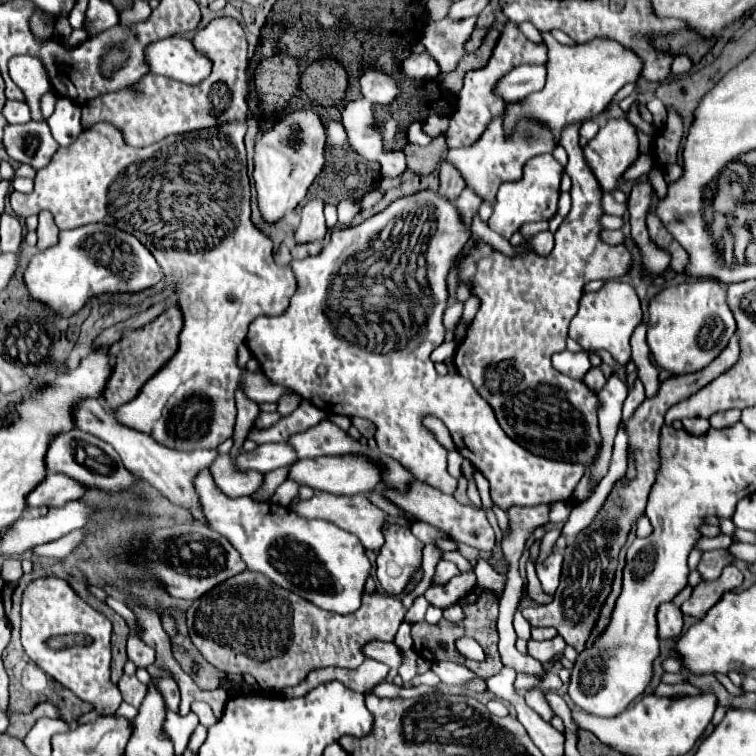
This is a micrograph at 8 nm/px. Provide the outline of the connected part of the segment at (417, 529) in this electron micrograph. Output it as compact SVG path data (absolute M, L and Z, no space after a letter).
M415 522L413 526L411 526L411 532L423 542L423 544L433 544L433 542L437 542L437 540L447 540L449 538L449 534L447 532L439 532L439 530L435 530L431 524L425 524L425 522Z

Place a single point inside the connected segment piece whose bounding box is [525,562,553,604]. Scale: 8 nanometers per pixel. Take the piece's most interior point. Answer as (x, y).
(534, 590)

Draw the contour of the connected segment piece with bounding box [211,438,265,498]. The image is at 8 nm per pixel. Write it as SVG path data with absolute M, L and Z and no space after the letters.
M233 439L225 440L219 446L221 456L211 464L211 474L217 482L217 486L227 494L227 496L251 496L263 486L263 472L237 472L233 468L233 460L229 458L229 450L233 446Z

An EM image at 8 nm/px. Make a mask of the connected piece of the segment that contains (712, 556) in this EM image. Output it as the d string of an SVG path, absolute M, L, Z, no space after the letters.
M709 550L709 552L703 552L701 560L699 560L699 574L701 574L701 580L715 580L721 576L721 570L731 564L733 558L729 556L727 550Z

